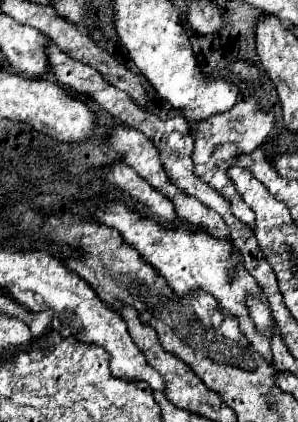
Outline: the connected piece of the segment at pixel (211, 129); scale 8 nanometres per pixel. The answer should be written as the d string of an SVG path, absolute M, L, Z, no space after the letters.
M244 97L234 105L234 109L230 109L226 113L216 113L216 115L202 119L202 121L192 125L192 131L190 131L190 135L194 137L192 161L194 163L206 163L212 157L214 149L222 143L236 143L242 149L242 153L252 153L272 133L274 121L276 121L274 113L264 113L252 97Z

